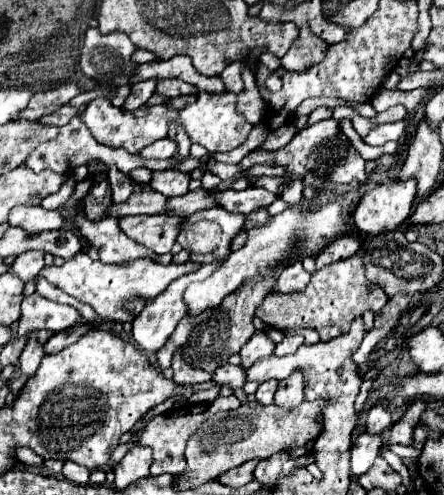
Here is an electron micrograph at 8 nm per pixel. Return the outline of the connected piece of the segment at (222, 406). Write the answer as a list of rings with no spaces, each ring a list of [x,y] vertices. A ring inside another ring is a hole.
[[[235,395],[231,397],[217,397],[213,403],[205,403],[205,405],[183,405],[177,409],[171,409],[163,415],[155,415],[147,427],[143,429],[139,443],[145,447],[153,449],[153,465],[151,465],[151,475],[161,475],[161,473],[169,473],[169,475],[179,475],[185,469],[185,461],[183,461],[183,451],[185,451],[185,443],[187,437],[193,435],[193,431],[197,427],[203,425],[203,421],[207,421],[209,417],[213,417],[215,413],[229,413],[235,411],[239,407],[239,399]]]

